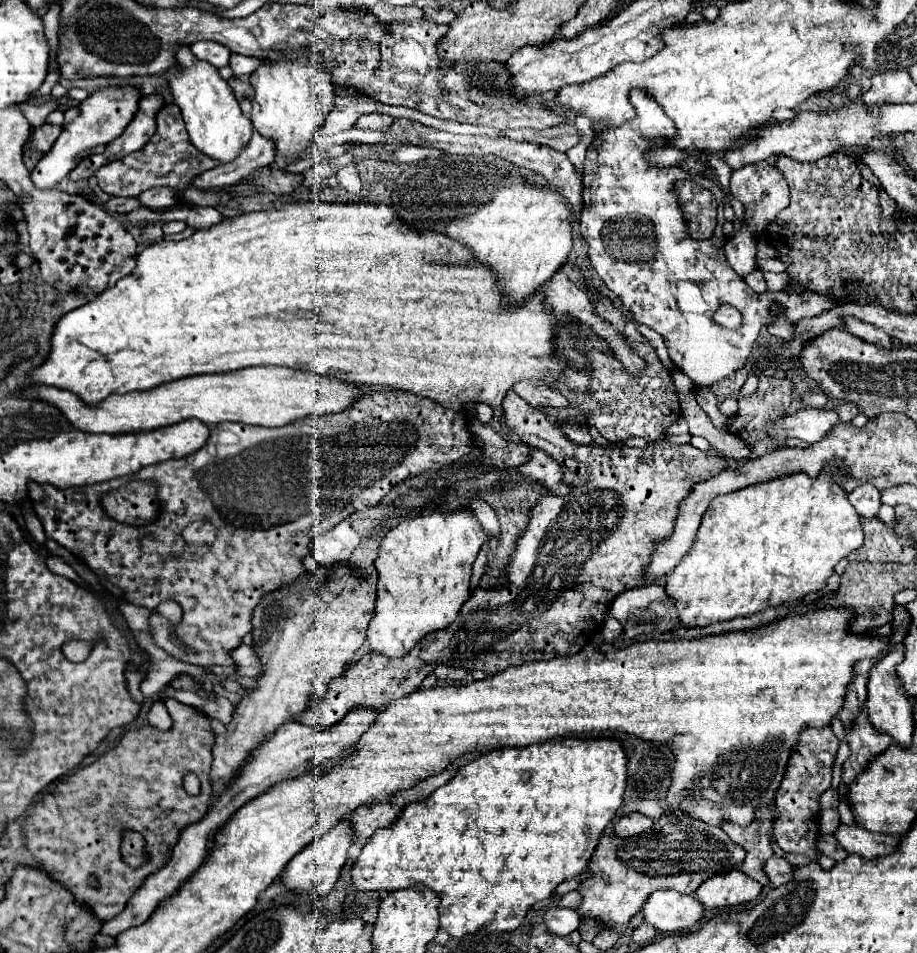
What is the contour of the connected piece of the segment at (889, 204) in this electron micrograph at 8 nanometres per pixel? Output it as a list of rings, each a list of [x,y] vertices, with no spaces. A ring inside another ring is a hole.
[[[884,188],[879,189],[879,199],[882,207],[881,218],[888,219],[891,218],[896,209],[896,203],[892,198],[885,192]]]

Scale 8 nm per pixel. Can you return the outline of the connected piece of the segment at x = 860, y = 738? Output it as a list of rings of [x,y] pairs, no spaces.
[[[863,710],[859,714],[859,718],[853,722],[851,732],[847,734],[847,742],[851,748],[851,756],[847,758],[845,766],[849,768],[841,768],[841,782],[845,786],[845,790],[849,788],[851,782],[855,782],[855,778],[869,766],[869,762],[883,754],[889,746],[891,746],[891,738],[887,738],[885,734],[877,732],[871,722],[867,720],[867,712]]]

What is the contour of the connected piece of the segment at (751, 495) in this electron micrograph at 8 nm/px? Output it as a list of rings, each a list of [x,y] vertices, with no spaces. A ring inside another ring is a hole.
[[[827,470],[817,478],[791,474],[717,496],[703,514],[691,550],[681,558],[679,566],[665,576],[665,592],[673,598],[685,628],[709,626],[713,622],[749,616],[771,606],[797,602],[809,592],[823,590],[837,562],[855,552],[861,544],[863,528],[859,514],[845,492],[835,484],[835,474],[827,474]]]

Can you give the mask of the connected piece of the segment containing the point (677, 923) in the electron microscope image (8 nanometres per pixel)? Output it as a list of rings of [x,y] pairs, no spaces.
[[[675,890],[651,894],[641,912],[647,924],[659,928],[659,932],[665,934],[693,930],[705,916],[705,908],[699,900]]]

